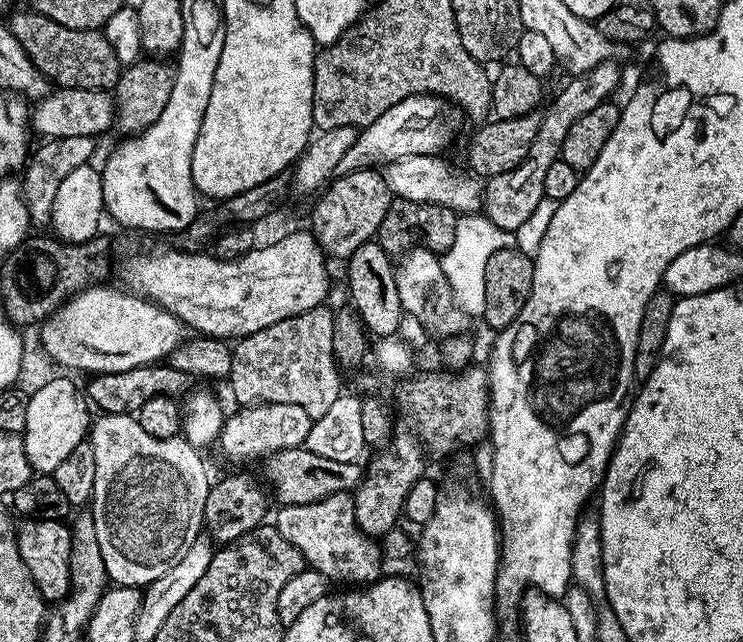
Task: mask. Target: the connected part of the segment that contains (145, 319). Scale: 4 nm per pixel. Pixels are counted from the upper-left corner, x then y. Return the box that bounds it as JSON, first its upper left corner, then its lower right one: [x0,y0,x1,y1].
[39,286,186,374]

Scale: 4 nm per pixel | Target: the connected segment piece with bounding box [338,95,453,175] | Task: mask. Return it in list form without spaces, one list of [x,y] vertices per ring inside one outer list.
[[[412,95],[396,103],[370,126],[357,133],[354,146],[346,152],[338,165],[341,175],[356,172],[360,168],[383,166],[398,158],[434,156],[452,140],[452,112],[449,101],[438,96]]]

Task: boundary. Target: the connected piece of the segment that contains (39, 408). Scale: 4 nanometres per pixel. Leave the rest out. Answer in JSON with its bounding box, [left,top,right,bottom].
[23,378,92,474]

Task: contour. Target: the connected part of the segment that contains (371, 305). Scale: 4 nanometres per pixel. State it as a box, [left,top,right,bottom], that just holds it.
[346,242,405,338]

